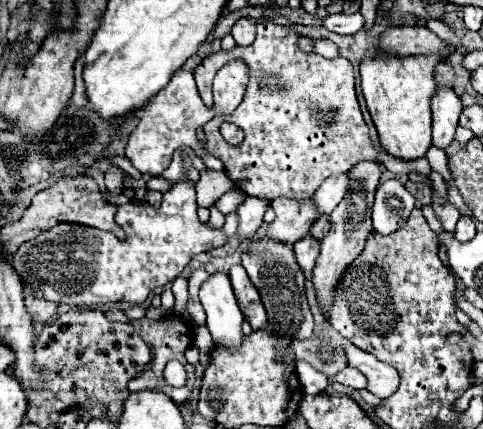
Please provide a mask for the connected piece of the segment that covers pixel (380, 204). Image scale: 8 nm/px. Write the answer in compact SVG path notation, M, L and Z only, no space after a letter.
M386 180L376 190L376 202L372 208L374 230L380 234L392 234L408 220L416 198L398 180Z

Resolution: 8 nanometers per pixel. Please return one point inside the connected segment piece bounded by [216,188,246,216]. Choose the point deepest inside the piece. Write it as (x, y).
(233, 198)

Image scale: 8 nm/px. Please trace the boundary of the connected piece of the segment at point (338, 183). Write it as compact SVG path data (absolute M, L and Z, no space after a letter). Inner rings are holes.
M340 174L340 176L332 176L324 180L322 186L312 196L318 216L322 214L328 216L338 206L338 202L344 198L346 190L348 190L348 174Z

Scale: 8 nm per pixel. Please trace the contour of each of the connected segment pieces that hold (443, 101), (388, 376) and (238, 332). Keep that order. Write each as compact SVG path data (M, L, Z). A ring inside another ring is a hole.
M438 86L432 98L432 144L436 148L446 150L452 144L462 108L462 100L454 90Z
M346 344L344 354L348 360L348 366L360 370L366 376L366 380L368 380L366 390L370 390L374 396L388 398L388 396L392 396L392 392L396 392L398 372L392 366L380 362L378 358L374 358L368 352L362 352L354 344Z
M212 274L200 288L200 302L206 310L206 326L214 338L214 344L236 352L244 340L244 316L236 304L228 274Z

